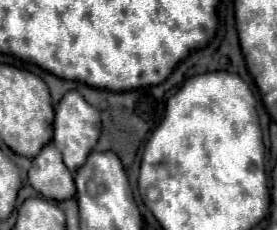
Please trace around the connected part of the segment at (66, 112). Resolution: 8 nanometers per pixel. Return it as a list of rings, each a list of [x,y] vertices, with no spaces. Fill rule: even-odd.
[[[69,90],[61,102],[55,106],[55,122],[53,122],[53,144],[63,154],[65,166],[75,172],[87,158],[87,154],[93,150],[101,134],[101,118],[99,112],[83,100],[83,96],[77,90]]]

